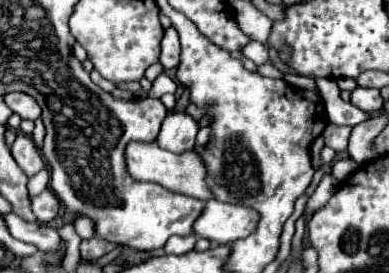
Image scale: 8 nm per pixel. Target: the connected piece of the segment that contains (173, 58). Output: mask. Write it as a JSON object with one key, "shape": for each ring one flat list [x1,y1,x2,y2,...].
{"shape":[[169,27,163,35,161,41,161,55,159,55,159,63,165,69,175,69,179,65,179,53,181,53,181,45,179,45,179,35,177,31,173,31,173,27]]}

